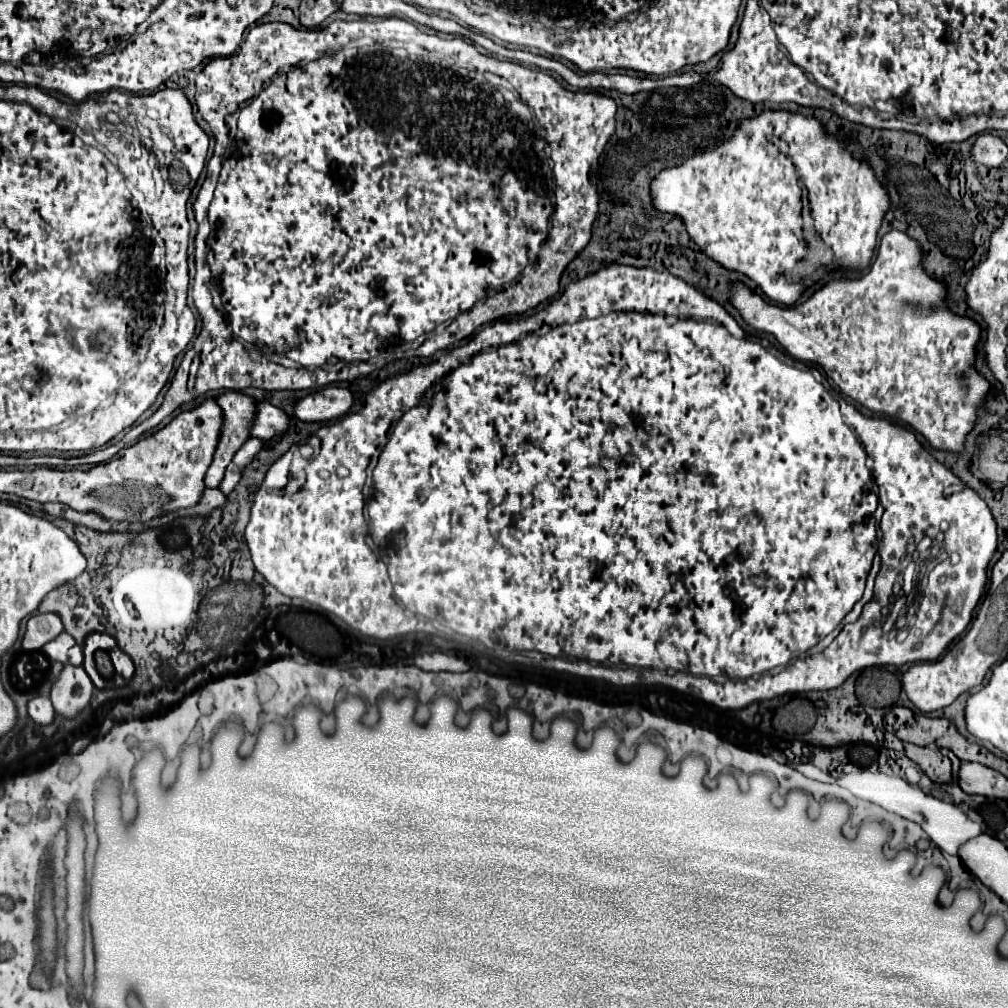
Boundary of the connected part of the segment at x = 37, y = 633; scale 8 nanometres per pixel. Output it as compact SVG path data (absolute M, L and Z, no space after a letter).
M37 613L27 621L27 631L23 635L21 647L25 651L41 649L45 643L55 639L63 631L63 623L55 613Z

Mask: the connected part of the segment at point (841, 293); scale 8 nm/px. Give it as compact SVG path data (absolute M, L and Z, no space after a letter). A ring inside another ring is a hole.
M889 231L881 239L875 263L872 263L867 271L869 272L865 277L857 281L843 279L829 283L827 287L819 289L809 301L797 305L795 309L775 307L763 301L759 295L751 293L743 283L733 283L731 303L751 327L773 333L791 357L805 363L811 361L821 365L834 385L853 401L861 403L873 413L893 415L895 421L905 423L917 433L921 433L935 449L945 449L953 453L961 451L967 433L975 425L975 411L979 405L983 405L985 395L989 391L989 383L973 369L973 347L979 341L981 327L973 319L959 317L949 311L945 299L945 285L927 277L921 267L921 249L917 241L909 239L901 231ZM745 291L749 291L749 299L745 299L743 303Z

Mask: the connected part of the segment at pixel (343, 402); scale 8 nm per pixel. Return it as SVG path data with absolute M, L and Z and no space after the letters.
M325 387L295 403L293 415L301 421L331 421L345 415L353 405L349 389Z

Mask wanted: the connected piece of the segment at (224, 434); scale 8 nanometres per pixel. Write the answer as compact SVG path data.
M227 391L215 397L215 403L223 411L221 439L213 453L213 463L205 473L205 487L217 487L223 479L225 467L233 459L233 453L245 439L249 439L249 425L255 417L255 399L239 391Z

